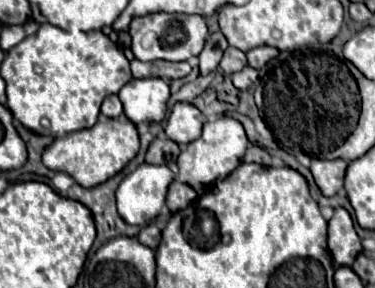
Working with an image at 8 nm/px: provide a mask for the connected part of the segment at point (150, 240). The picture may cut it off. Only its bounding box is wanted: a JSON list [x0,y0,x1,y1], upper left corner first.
[137,224,161,250]

